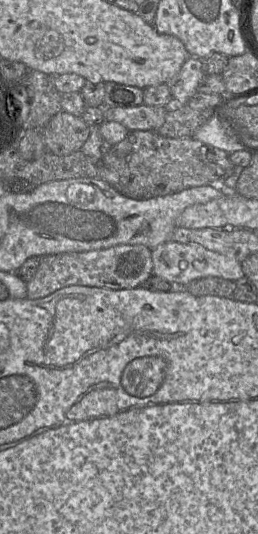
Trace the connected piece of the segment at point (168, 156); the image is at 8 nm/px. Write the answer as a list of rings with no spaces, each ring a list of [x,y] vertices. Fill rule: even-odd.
[[[135,130],[113,145],[101,159],[96,179],[103,180],[128,198],[147,200],[192,187],[221,185],[235,168],[229,153],[206,145],[193,136],[168,138],[157,131]]]

